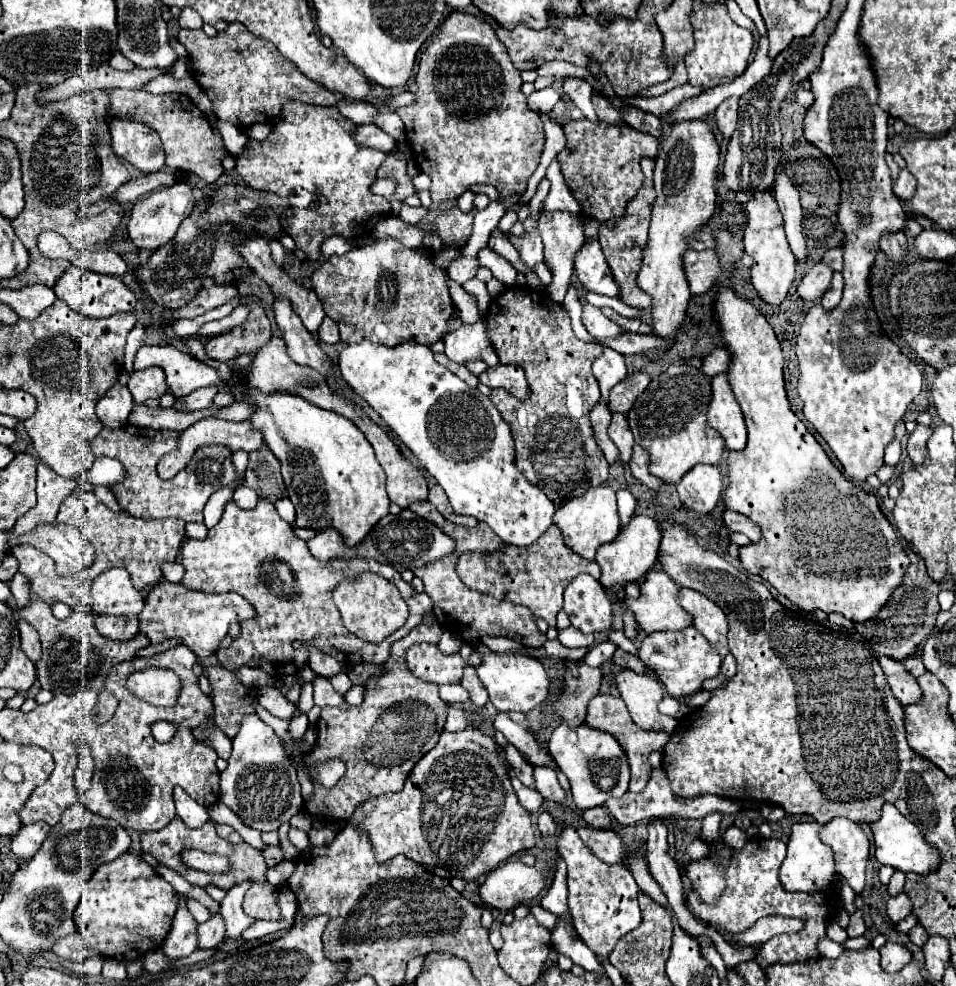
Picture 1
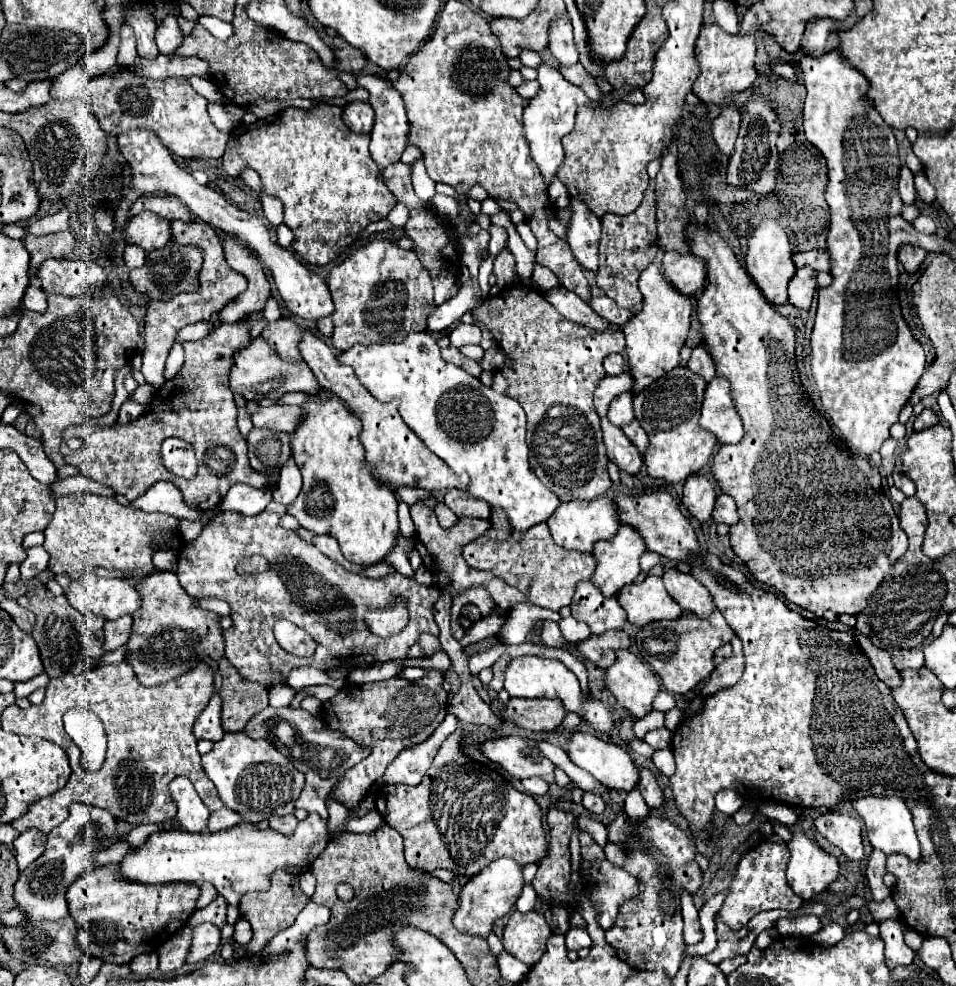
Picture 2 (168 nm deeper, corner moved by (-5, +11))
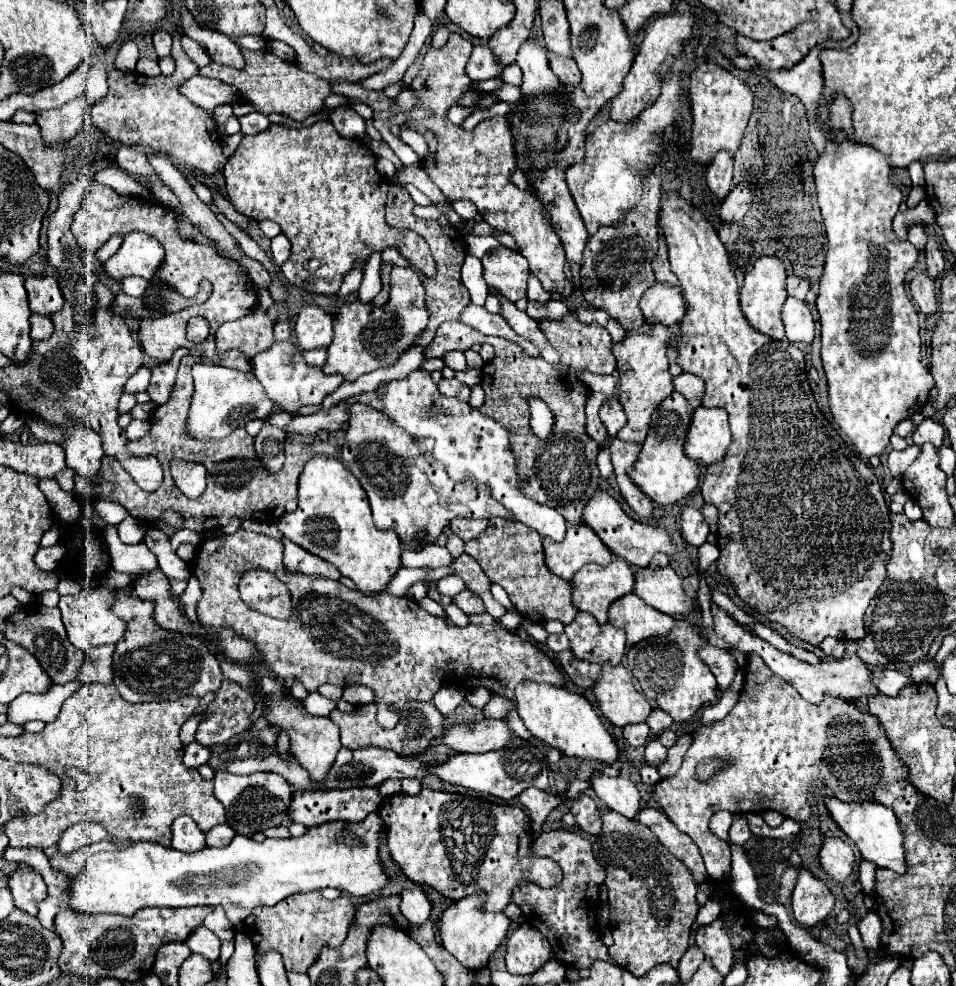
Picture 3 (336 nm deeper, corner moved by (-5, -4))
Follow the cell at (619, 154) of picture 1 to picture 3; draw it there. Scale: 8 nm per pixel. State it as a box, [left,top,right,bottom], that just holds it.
[565,50,687,234]

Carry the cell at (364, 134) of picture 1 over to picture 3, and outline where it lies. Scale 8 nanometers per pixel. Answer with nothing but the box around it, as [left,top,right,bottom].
[329,106,365,140]

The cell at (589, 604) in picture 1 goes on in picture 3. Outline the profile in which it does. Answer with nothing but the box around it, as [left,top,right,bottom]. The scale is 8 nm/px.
[565,612,625,664]

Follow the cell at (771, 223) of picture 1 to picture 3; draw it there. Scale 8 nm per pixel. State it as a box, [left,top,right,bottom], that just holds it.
[741,256,787,340]

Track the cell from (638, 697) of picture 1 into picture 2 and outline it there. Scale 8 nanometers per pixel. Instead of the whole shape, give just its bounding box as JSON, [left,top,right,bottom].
[605,649,661,717]

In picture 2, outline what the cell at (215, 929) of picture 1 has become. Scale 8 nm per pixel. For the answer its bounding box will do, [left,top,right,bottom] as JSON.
[187,923,221,965]

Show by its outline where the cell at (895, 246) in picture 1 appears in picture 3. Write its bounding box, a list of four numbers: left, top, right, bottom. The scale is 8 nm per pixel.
[909,272,937,314]

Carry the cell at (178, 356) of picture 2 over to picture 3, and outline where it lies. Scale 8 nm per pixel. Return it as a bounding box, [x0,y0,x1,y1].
[131,402,157,420]

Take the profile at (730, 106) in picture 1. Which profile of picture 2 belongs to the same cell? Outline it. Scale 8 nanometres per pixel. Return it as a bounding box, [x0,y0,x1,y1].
[713,109,741,157]

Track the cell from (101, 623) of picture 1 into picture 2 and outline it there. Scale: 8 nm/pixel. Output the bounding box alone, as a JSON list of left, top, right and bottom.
[103,615,133,653]

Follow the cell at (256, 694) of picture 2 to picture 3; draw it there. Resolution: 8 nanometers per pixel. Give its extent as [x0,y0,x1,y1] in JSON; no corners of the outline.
[195,680,255,744]

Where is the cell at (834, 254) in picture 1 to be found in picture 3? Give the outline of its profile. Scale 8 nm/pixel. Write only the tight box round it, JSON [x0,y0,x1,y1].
[787,274,811,300]

